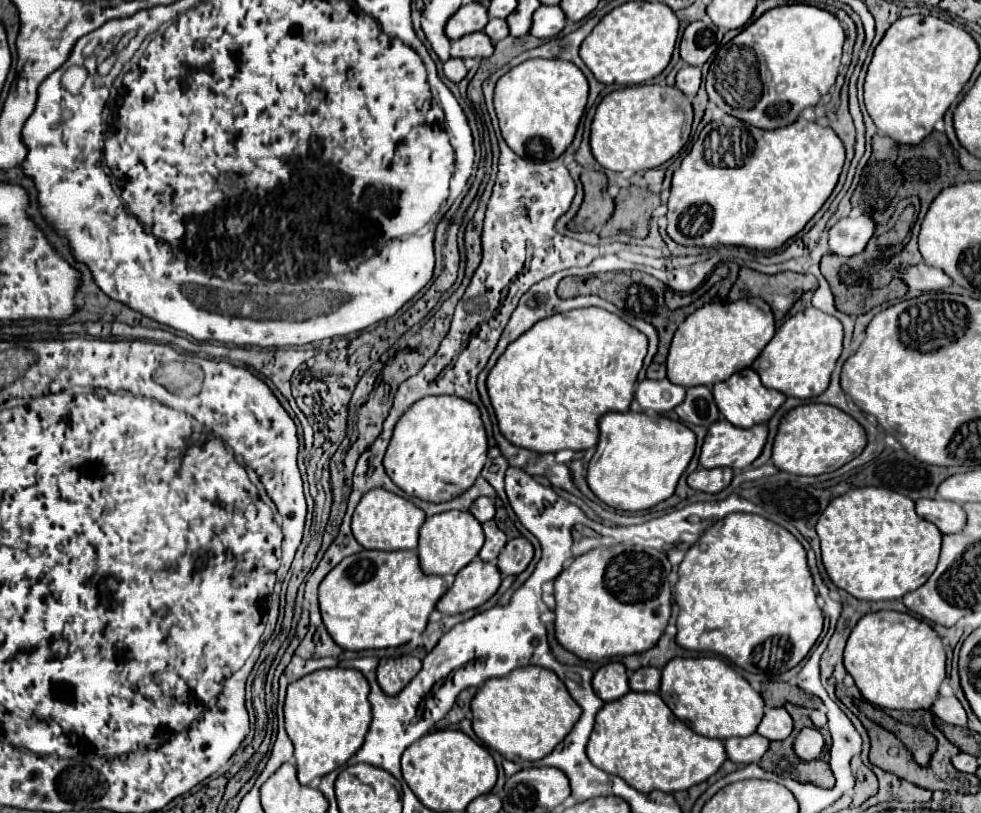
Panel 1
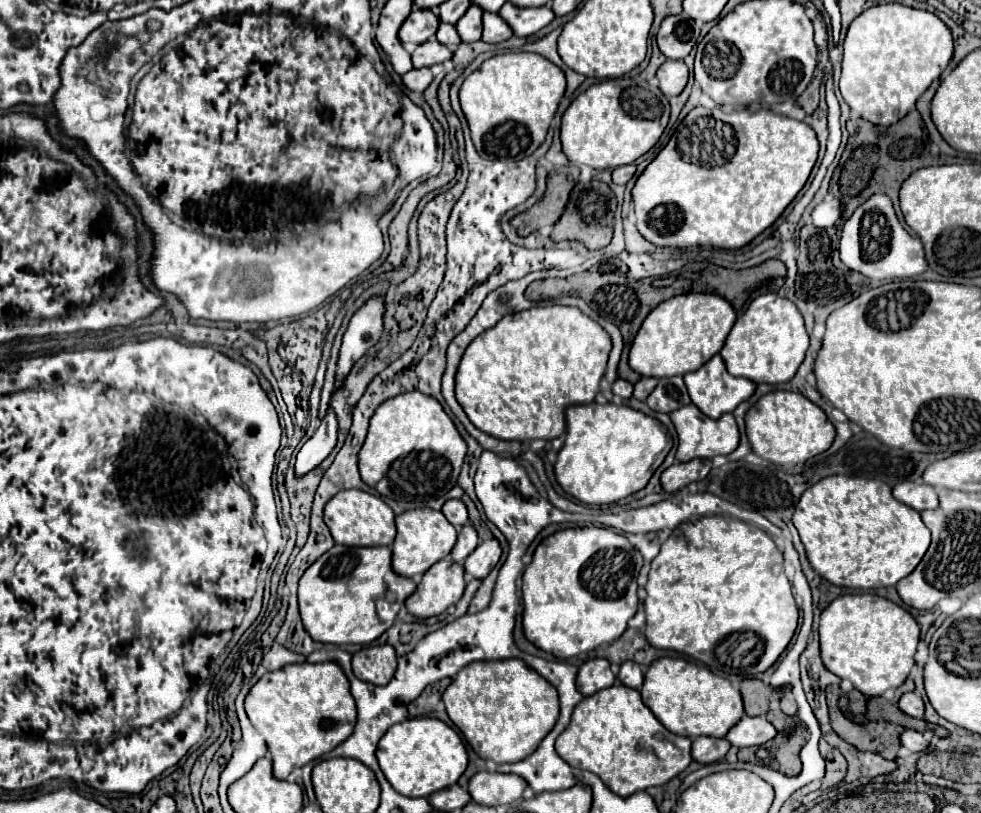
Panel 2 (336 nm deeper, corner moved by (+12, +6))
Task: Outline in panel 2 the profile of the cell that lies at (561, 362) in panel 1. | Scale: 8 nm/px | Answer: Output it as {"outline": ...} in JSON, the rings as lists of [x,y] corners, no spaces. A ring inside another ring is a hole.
{"outline":[[[555,304],[509,314],[467,346],[455,374],[455,396],[473,426],[489,436],[521,442],[533,438],[553,440],[565,432],[567,406],[593,402],[599,392],[609,350],[609,334],[579,308]]]}

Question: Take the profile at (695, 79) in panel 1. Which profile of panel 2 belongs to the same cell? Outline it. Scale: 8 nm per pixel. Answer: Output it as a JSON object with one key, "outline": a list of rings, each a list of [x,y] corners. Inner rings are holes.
{"outline":[[[667,60],[659,66],[657,78],[659,78],[659,88],[663,94],[677,96],[677,94],[681,94],[681,90],[687,84],[689,70],[683,60]]]}

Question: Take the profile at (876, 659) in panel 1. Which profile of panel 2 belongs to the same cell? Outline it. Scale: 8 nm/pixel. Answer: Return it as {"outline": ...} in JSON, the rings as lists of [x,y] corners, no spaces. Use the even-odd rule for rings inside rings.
{"outline":[[[843,594],[837,596],[829,606],[823,608],[819,616],[819,640],[821,640],[821,660],[827,670],[839,678],[851,680],[851,684],[865,696],[881,696],[889,688],[897,688],[905,682],[907,674],[915,664],[915,650],[919,644],[919,624],[915,618],[893,604],[891,600],[877,594]]]}

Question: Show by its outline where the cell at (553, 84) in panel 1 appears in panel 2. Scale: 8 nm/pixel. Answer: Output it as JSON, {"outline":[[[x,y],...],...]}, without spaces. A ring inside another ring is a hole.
{"outline":[[[529,52],[499,54],[485,60],[459,90],[471,140],[485,160],[519,160],[531,156],[549,130],[565,92],[565,74],[549,60]]]}

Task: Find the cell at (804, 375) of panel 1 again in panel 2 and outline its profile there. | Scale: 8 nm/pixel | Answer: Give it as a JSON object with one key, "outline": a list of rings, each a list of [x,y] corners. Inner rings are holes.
{"outline":[[[767,292],[757,296],[749,304],[749,308],[735,320],[719,354],[723,356],[723,362],[731,376],[749,378],[755,384],[783,384],[789,382],[797,372],[807,348],[809,336],[797,306],[791,300],[777,296],[775,292]]]}

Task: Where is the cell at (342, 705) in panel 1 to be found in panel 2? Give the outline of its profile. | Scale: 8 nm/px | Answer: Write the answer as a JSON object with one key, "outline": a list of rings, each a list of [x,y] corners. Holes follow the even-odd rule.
{"outline":[[[335,662],[289,664],[281,670],[267,672],[249,690],[245,712],[253,728],[265,738],[277,780],[285,780],[291,770],[331,752],[351,736],[357,718],[349,680]]]}

